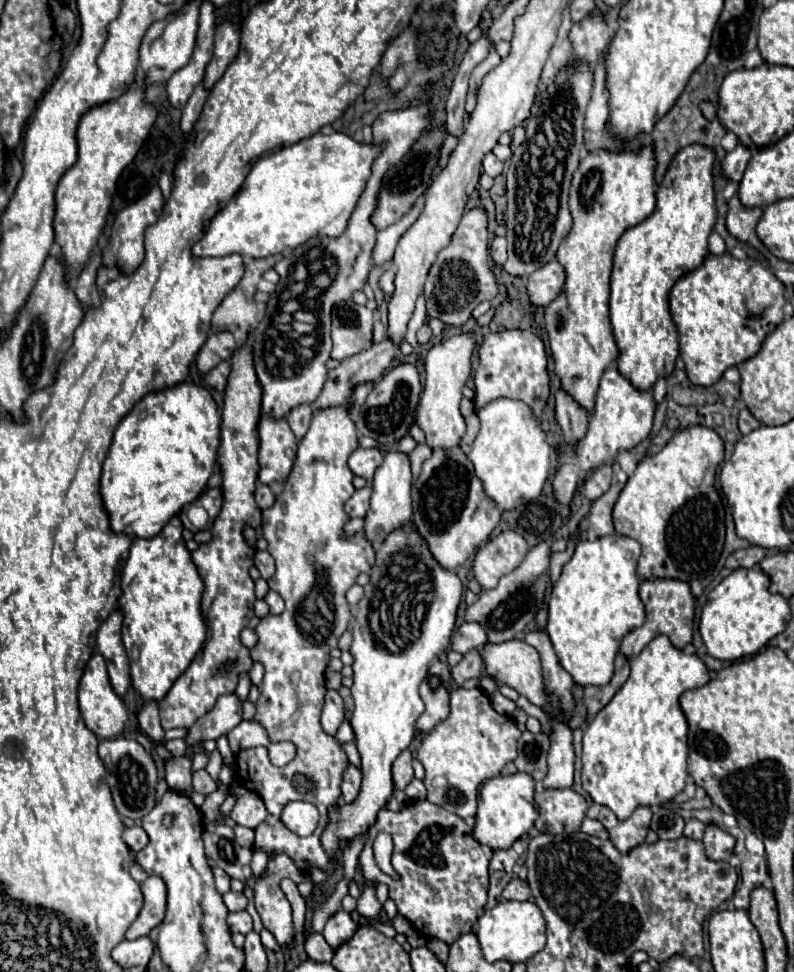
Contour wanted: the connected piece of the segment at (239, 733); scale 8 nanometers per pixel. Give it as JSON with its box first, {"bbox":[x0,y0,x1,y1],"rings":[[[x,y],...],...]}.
{"bbox":[228,720,270,754],"rings":[[[242,720],[236,728],[228,732],[228,740],[234,754],[254,746],[268,746],[270,742],[266,736],[266,728],[262,728],[262,724],[258,724],[256,720]]]}

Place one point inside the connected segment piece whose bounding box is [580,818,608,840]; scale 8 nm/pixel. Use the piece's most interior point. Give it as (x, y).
(590, 826)

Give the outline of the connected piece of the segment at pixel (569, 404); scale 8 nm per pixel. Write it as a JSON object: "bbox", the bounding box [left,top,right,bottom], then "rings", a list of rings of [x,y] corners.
{"bbox":[556,390,588,446],"rings":[[[564,390],[556,392],[556,420],[568,446],[574,446],[588,428],[588,412],[580,408]]]}

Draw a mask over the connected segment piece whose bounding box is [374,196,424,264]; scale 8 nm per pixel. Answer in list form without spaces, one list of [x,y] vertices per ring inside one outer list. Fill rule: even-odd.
[[[420,196],[416,200],[414,208],[400,222],[378,232],[378,240],[376,240],[376,248],[374,248],[374,264],[382,264],[386,260],[392,260],[392,254],[394,254],[394,248],[396,248],[400,236],[406,232],[406,228],[410,228],[410,224],[414,224],[414,220],[420,216],[422,208],[424,208],[424,198]]]

